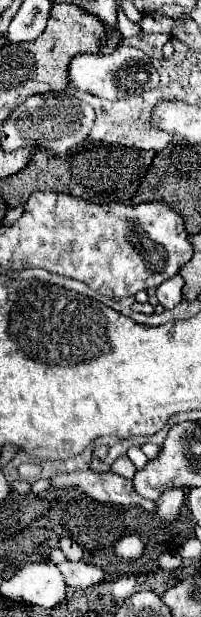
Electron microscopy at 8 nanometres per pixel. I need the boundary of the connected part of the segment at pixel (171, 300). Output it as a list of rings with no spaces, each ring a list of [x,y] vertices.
[[[180,275],[164,281],[158,289],[156,289],[156,297],[160,301],[160,305],[164,309],[172,309],[178,303],[182,303],[182,287],[184,287],[184,279]]]

